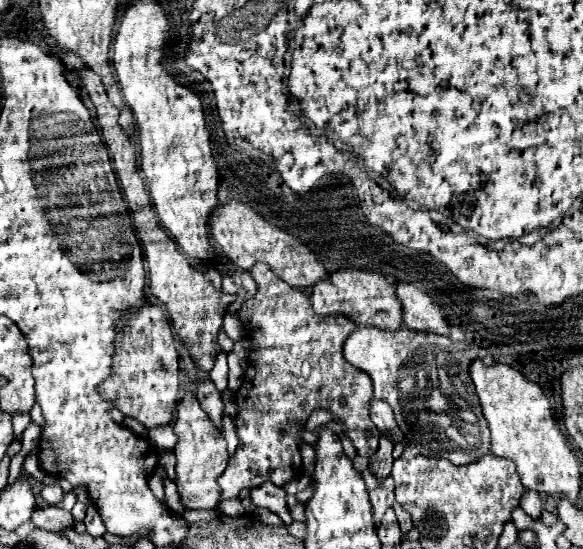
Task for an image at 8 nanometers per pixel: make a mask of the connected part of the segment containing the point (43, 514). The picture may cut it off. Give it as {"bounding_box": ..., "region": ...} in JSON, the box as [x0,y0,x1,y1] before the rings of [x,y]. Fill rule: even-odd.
{"bounding_box":[32,506,74,532],"region":[[[48,506],[48,508],[42,508],[42,510],[34,510],[32,522],[38,528],[50,530],[50,532],[64,532],[64,530],[72,530],[74,528],[72,514],[66,512],[66,510],[56,508],[56,506]]]}

